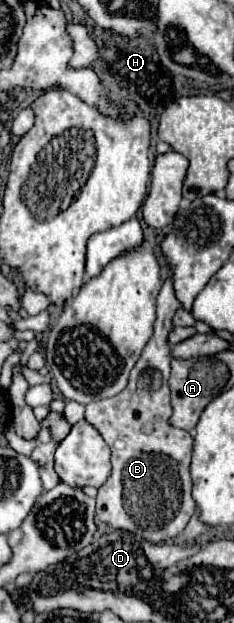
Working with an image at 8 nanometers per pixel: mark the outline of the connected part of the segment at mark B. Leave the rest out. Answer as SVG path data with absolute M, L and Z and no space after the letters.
M167 278L163 282L159 296L157 296L155 332L153 332L151 340L147 342L141 358L133 366L127 388L121 390L113 398L105 398L105 400L87 404L87 412L85 412L85 420L101 434L105 444L111 448L111 466L113 466L111 476L97 490L95 516L115 530L127 530L127 532L143 536L145 540L151 540L155 544L171 542L177 534L183 532L189 518L195 514L195 502L191 498L191 476L189 476L193 438L189 432L171 428L167 424L167 420L171 416L171 404L169 404L169 400L171 400L171 396L169 396L171 346L167 342L167 334L173 328L171 318L179 306L181 306L181 302L175 296L173 280Z

